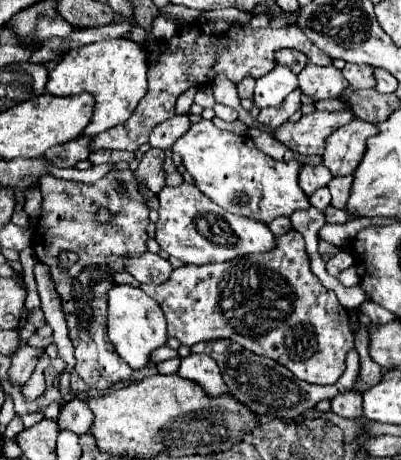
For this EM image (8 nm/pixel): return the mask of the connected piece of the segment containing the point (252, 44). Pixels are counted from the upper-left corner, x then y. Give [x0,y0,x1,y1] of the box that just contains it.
[92,21,332,151]

